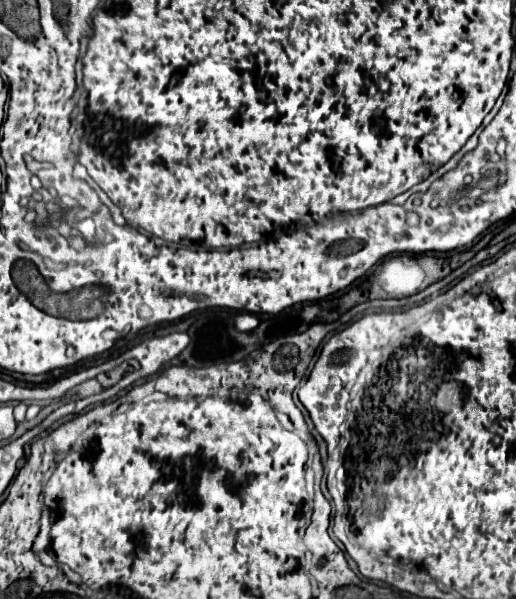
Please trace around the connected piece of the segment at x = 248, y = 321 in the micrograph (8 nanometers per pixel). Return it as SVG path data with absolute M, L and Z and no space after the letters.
M246 312L238 314L234 323L239 331L246 332L255 329L260 324L260 320L256 315Z

